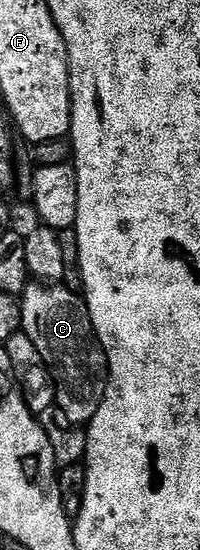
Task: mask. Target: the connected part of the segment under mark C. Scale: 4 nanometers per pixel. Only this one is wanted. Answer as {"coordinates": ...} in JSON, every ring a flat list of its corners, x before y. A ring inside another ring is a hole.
{"coordinates":[[30,283,25,286,25,292,23,296,20,298,21,302,21,328,26,333,29,333,31,340,35,343,35,347,38,348,39,355,42,356,42,359,48,363,55,370,55,380,56,384,59,386,59,407,61,405,61,409,65,412,65,417,70,426,73,427,85,427,88,426,89,422,93,420,93,416,99,411,99,407,103,403,103,399,105,398,105,392,107,391,107,387,109,386,109,364,107,363,107,359,105,358,105,352,103,351,103,347,99,343,99,339,97,338,97,332,95,331,95,327,91,323,91,315,89,314,89,308,87,307,87,303,85,302,84,296,80,292,77,293,73,289,68,289,67,284,65,283]]}

